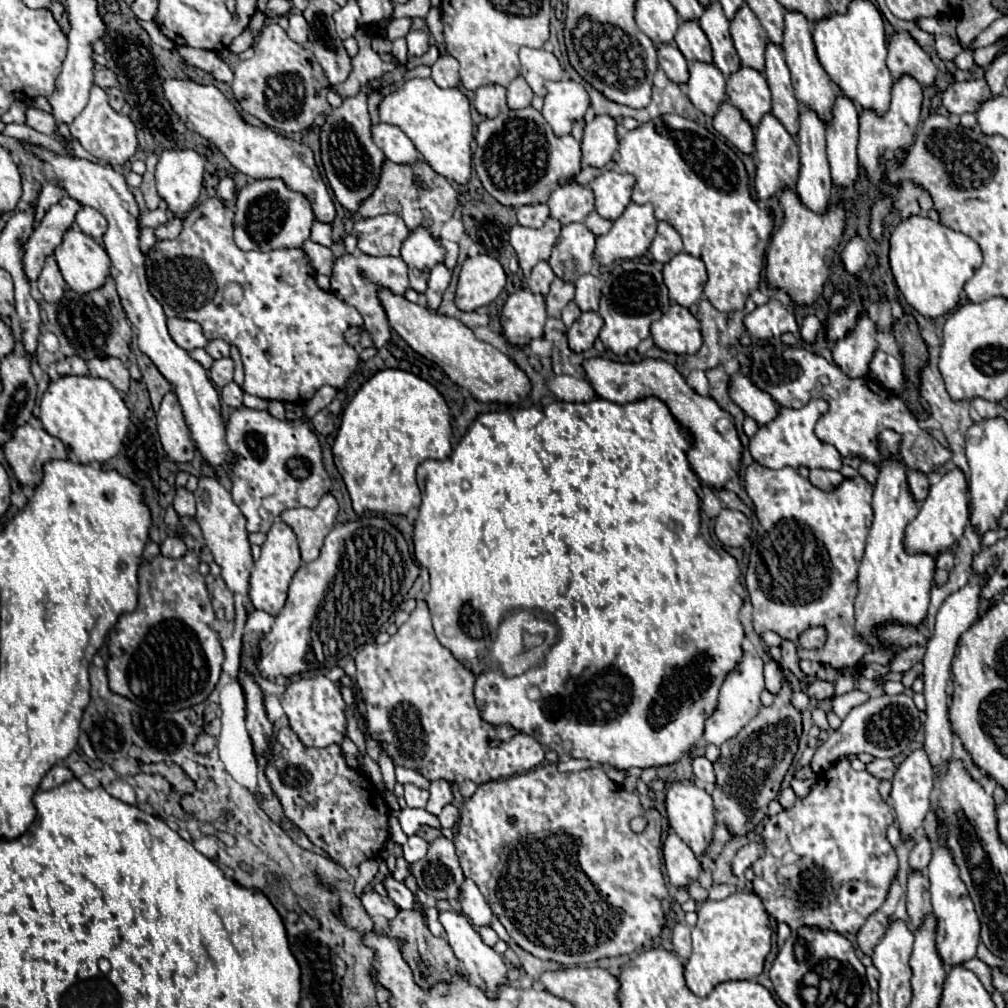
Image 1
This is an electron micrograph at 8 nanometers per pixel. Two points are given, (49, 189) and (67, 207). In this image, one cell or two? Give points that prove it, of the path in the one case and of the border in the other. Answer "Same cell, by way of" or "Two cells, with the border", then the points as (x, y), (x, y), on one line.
Two cells, with the border (33, 229), (39, 226), (39, 221), (43, 220), (46, 212), (51, 207), (54, 207), (54, 204), (60, 202), (64, 192)

